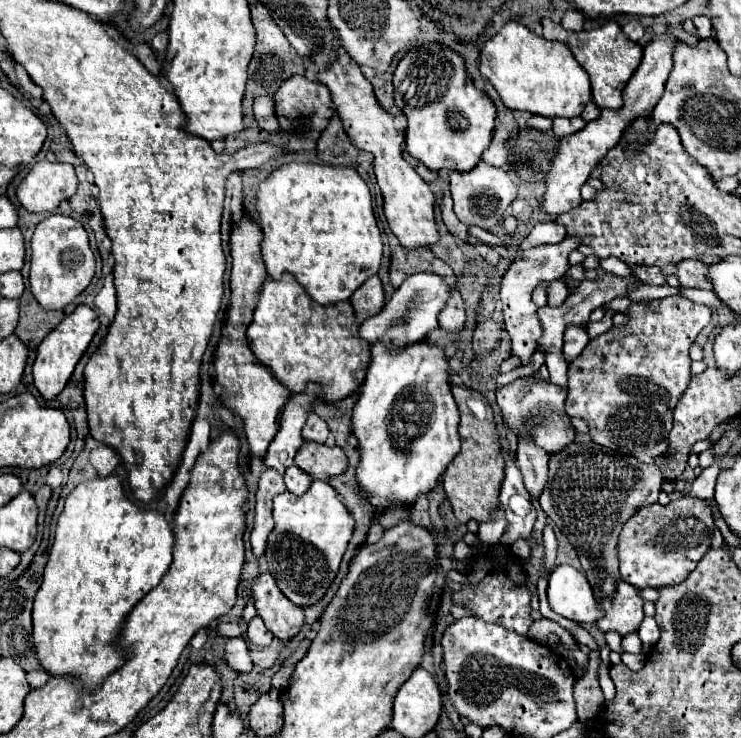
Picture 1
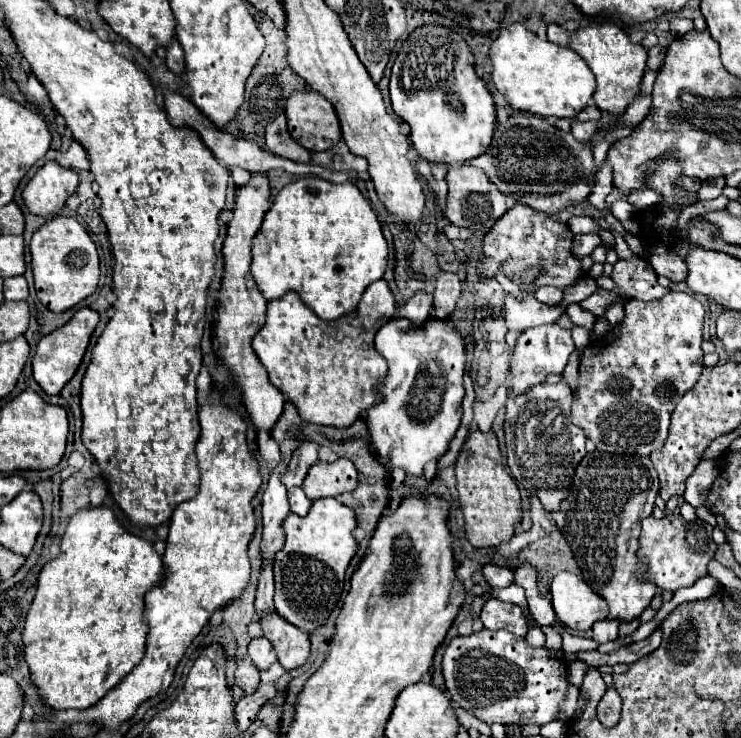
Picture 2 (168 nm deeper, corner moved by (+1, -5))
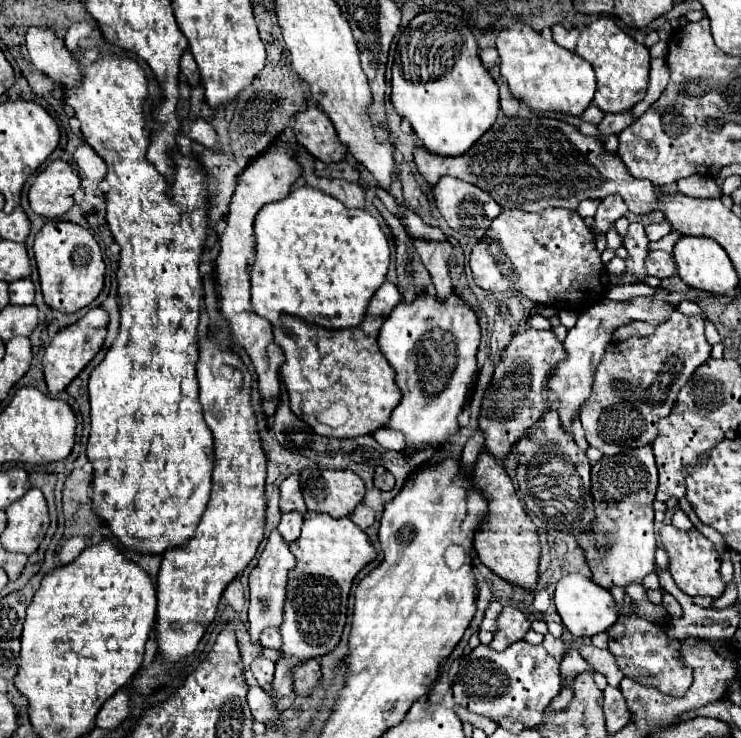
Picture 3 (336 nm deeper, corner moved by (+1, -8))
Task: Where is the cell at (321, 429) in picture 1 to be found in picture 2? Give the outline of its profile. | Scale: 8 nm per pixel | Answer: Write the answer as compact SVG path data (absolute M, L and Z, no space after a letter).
M302 442L302 446L292 454L290 462L288 462L288 468L286 468L286 476L282 476L286 488L292 488L292 486L302 486L302 480L308 472L308 468L312 464L318 462L318 444L314 442Z

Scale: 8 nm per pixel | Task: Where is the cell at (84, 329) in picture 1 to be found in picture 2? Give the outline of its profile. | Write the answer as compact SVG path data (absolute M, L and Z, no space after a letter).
M88 306L80 308L68 324L64 324L62 328L54 330L52 334L44 336L38 342L34 362L32 362L32 370L34 370L34 380L40 384L40 388L46 394L60 394L60 390L66 386L66 382L74 376L74 372L78 370L78 366L84 358L84 352L90 344L90 336L92 336L98 320L100 320L100 316L98 316L96 310L92 310Z

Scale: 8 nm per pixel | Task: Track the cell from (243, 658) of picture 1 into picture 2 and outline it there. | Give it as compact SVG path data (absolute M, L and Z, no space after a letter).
M240 662L238 670L236 670L236 684L246 692L256 692L260 686L260 672L258 668L254 668L254 664L248 662Z

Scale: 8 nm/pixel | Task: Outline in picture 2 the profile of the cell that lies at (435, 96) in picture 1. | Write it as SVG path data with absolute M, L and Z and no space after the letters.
M440 24L418 26L398 50L390 76L392 106L410 124L410 140L428 162L466 164L490 146L496 128L494 98L474 72L472 60L464 38Z

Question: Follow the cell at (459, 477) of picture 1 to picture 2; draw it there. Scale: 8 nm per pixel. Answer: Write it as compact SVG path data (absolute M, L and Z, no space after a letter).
M472 428L462 452L456 462L456 490L458 490L458 502L464 512L466 520L466 536L474 548L496 548L502 542L508 542L516 534L516 526L522 522L522 502L520 502L520 492L518 486L514 484L512 476L506 472L502 464L502 454L498 448L498 440L494 432L480 432L478 428Z

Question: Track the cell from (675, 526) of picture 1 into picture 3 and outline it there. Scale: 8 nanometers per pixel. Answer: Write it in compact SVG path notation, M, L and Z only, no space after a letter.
M666 525L666 529L662 529L658 535L662 541L662 547L666 549L666 553L670 557L668 571L672 573L672 579L680 591L684 591L690 597L694 597L694 595L702 595L702 597L704 595L708 595L708 597L722 595L724 583L720 579L718 553L714 551L714 545L700 531L696 531L696 529L680 531L674 525Z

